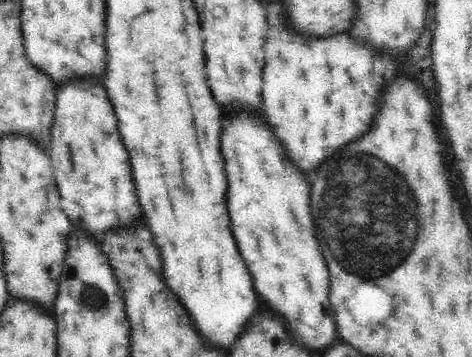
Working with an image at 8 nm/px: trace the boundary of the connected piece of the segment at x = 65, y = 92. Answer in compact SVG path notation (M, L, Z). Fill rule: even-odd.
M90 78L88 82L64 82L64 86L60 86L58 90L60 92L56 96L56 116L50 132L52 142L48 154L52 156L52 170L56 170L56 194L60 194L60 210L64 210L64 218L80 216L82 228L90 230L94 236L116 226L134 224L136 220L140 220L142 210L136 198L128 152L122 144L118 120L104 86L98 80Z

